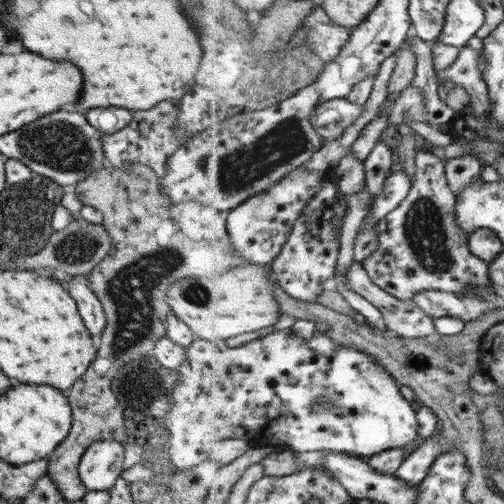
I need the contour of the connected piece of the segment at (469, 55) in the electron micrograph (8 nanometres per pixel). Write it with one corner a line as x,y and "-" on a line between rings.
462,47
457,60
447,69
436,71
437,79
450,86
453,83
467,91
476,107
476,118
485,119
491,111
488,84
484,72
479,69
479,52
475,48

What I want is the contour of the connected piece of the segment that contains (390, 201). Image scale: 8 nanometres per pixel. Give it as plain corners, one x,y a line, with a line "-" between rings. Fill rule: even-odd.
404,169
393,172
385,181
383,193
374,198
374,208
372,208
374,214
370,216
372,222
377,224
383,222
391,212
394,212
410,193
413,183
413,178

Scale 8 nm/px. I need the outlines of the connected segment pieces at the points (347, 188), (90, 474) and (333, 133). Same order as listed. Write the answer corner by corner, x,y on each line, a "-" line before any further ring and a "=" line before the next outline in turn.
351,150
340,160
338,168
335,170
338,190
346,195
363,191
366,184
366,165
363,161
353,156
=
97,440
91,443
79,459
78,478
86,491
107,491
120,476
124,445
117,441
=
335,98
319,104
313,114
313,128
321,135
322,142
337,139
345,129
355,124
365,112
365,106
346,98

